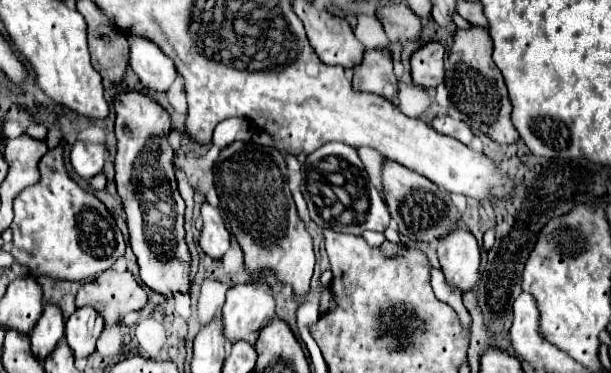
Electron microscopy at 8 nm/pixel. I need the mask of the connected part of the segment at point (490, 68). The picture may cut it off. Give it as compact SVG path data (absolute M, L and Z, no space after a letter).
M473 24L469 28L457 28L453 34L451 48L445 56L447 60L445 86L449 90L451 108L465 124L469 124L473 130L479 130L481 134L489 136L495 142L511 144L519 138L519 134L511 124L511 102L507 96L503 74L493 62L491 54L493 44L487 28Z

